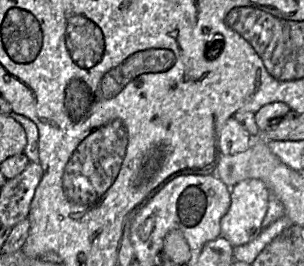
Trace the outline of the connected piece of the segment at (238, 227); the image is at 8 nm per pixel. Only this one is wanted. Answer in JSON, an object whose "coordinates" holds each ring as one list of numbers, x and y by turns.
{"coordinates":[[256,178,243,180,230,188,231,203,221,219,221,235,233,247,255,239,262,230,271,193]]}

